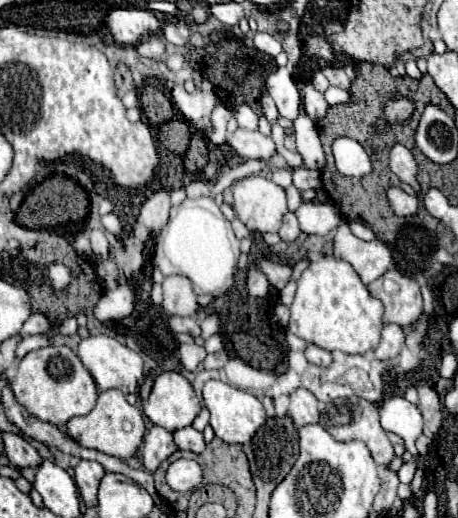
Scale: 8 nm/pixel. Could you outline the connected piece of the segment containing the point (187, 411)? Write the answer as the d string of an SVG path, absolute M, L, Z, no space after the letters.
M165 371L155 379L143 411L153 425L173 433L193 423L201 411L201 401L181 373Z

